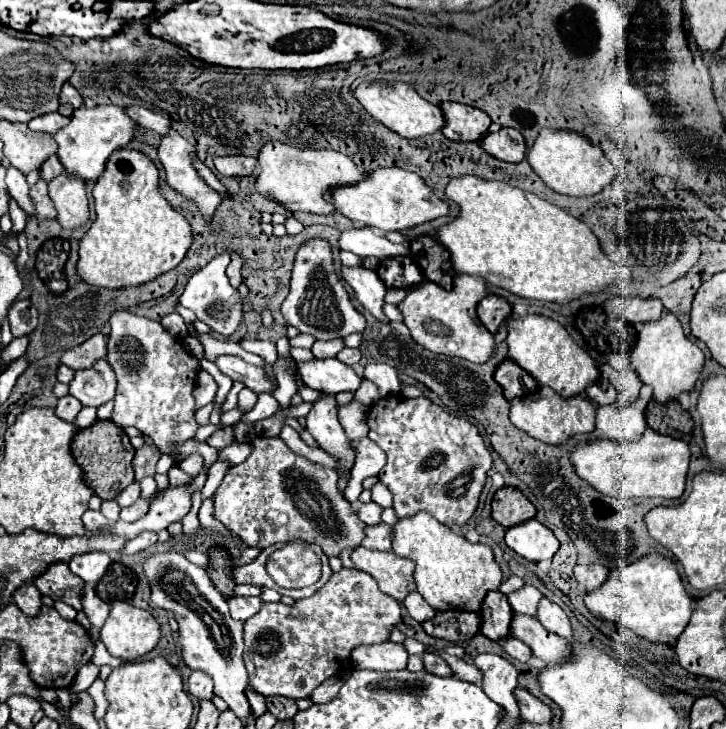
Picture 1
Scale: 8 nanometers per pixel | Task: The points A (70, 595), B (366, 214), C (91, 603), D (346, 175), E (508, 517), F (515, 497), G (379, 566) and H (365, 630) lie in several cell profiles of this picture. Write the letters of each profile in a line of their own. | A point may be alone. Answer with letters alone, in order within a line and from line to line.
A
B
C
D
E F
G
H

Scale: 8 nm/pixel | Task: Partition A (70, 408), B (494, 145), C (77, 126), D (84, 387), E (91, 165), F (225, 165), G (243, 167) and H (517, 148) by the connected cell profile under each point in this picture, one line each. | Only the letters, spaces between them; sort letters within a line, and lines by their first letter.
A
B H
C E
D
F G

